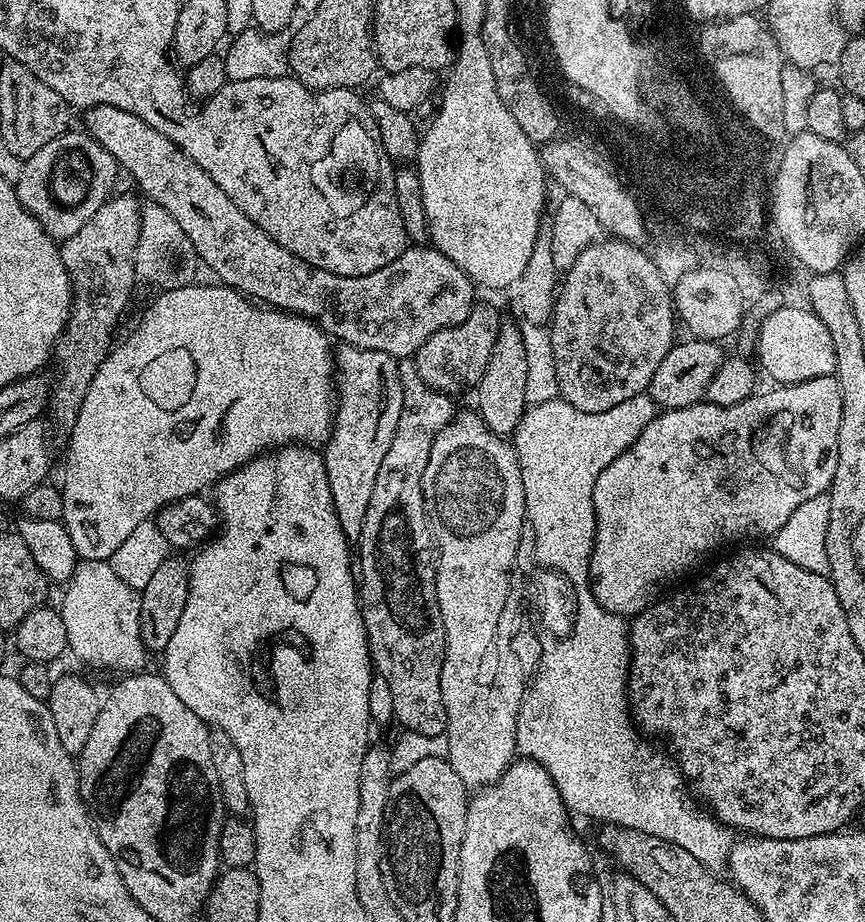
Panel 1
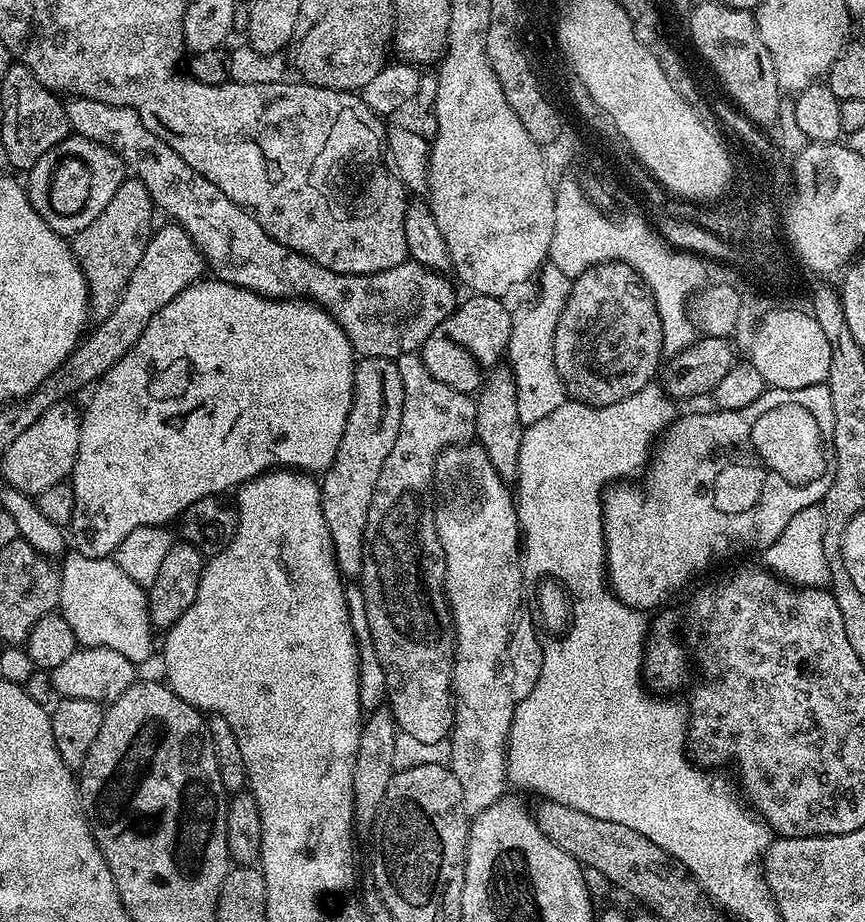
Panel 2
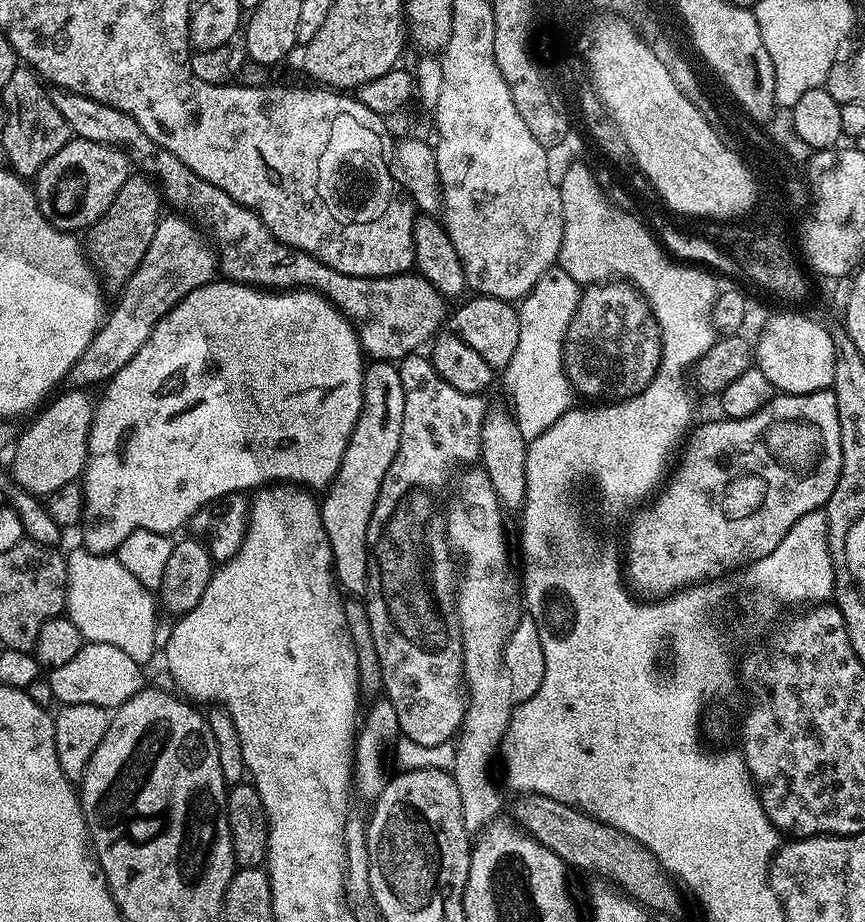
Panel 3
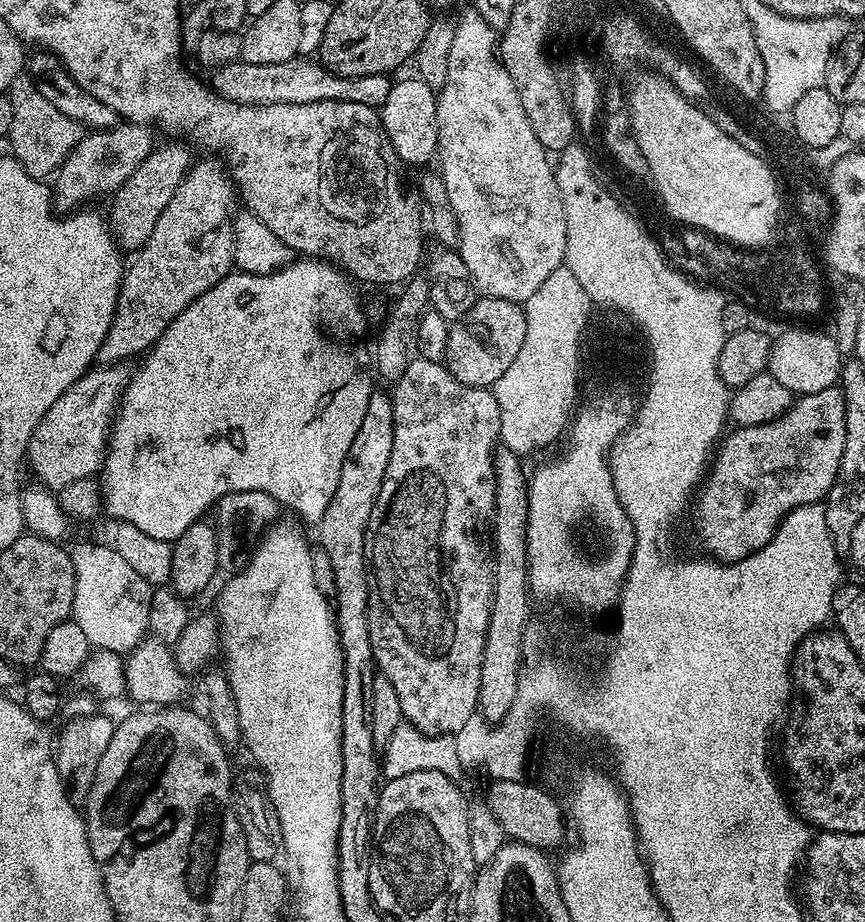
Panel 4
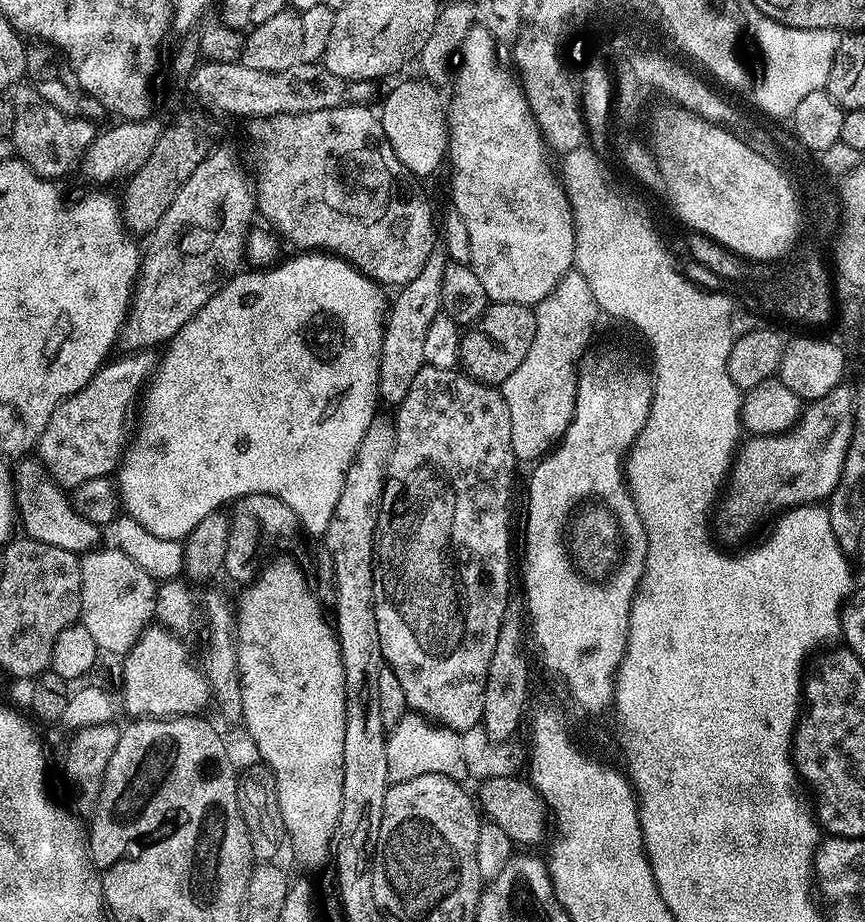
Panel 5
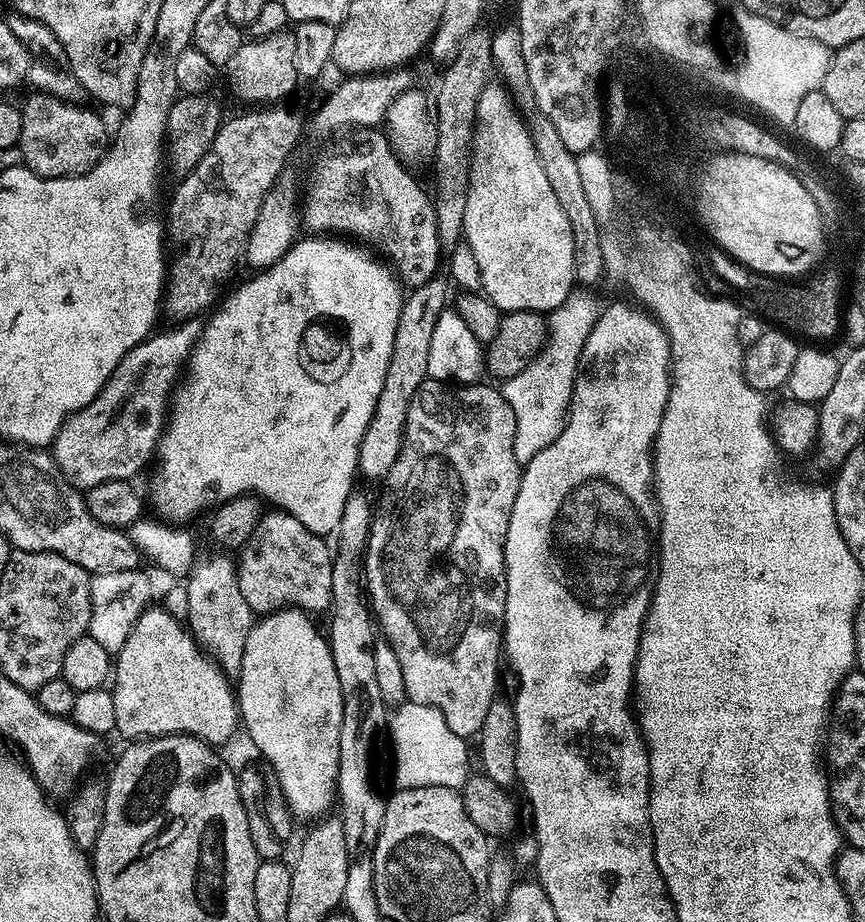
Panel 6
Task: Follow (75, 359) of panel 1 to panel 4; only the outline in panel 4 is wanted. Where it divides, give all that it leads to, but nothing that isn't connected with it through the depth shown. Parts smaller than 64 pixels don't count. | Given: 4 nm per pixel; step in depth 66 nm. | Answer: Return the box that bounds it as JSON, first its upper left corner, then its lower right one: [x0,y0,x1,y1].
[110,143,194,250]

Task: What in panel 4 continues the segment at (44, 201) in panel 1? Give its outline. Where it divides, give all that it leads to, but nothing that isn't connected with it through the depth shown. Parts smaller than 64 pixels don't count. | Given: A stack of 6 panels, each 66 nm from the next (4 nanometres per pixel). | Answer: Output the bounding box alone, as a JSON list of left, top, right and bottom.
[50,122,153,214]

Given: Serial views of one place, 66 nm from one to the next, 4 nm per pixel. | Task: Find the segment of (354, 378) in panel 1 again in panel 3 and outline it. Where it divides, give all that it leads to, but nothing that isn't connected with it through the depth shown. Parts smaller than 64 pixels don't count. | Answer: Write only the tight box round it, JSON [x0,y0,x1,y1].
[319,362,404,594]

